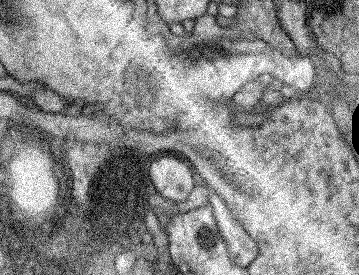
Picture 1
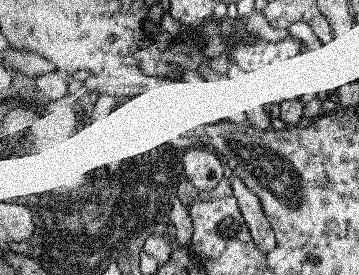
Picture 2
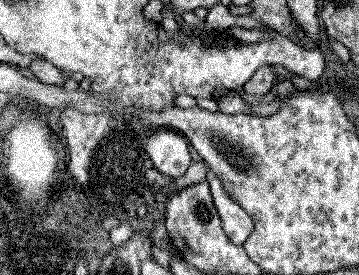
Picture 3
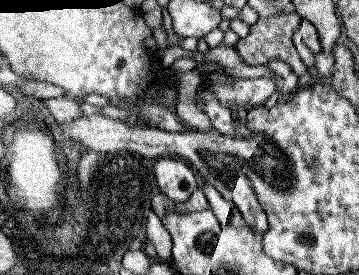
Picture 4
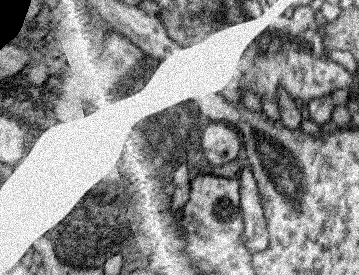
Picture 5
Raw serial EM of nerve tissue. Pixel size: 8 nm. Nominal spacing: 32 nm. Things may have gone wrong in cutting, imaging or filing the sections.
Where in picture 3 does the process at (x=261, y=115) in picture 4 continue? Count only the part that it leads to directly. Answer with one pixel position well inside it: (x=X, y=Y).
(x=263, y=82)

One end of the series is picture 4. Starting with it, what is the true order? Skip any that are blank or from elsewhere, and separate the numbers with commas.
4, 2, 5, 1, 3

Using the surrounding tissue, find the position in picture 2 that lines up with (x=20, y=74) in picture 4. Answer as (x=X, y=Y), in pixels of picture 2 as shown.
(x=12, y=40)

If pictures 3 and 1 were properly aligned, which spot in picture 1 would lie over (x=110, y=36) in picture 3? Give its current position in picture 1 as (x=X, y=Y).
(x=111, y=62)

